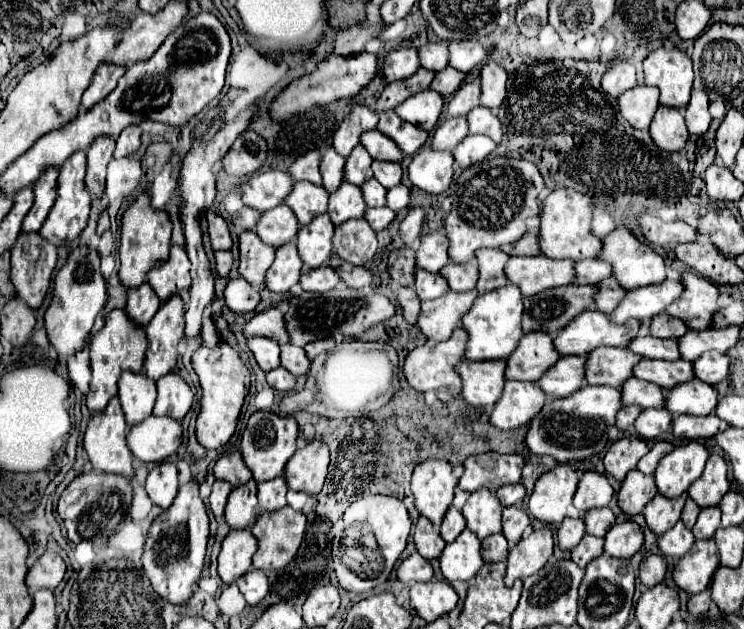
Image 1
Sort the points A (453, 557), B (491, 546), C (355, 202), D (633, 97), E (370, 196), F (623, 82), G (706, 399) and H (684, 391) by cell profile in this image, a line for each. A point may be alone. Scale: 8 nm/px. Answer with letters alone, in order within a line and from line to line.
A
B
C
D
E
F
G H

